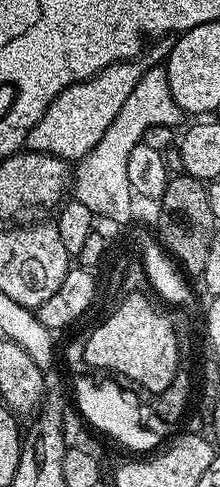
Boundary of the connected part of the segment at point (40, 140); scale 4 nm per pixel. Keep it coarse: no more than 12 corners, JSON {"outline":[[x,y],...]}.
{"outline":[[135,59],[59,92],[27,147],[69,162],[94,150],[140,81]]}

